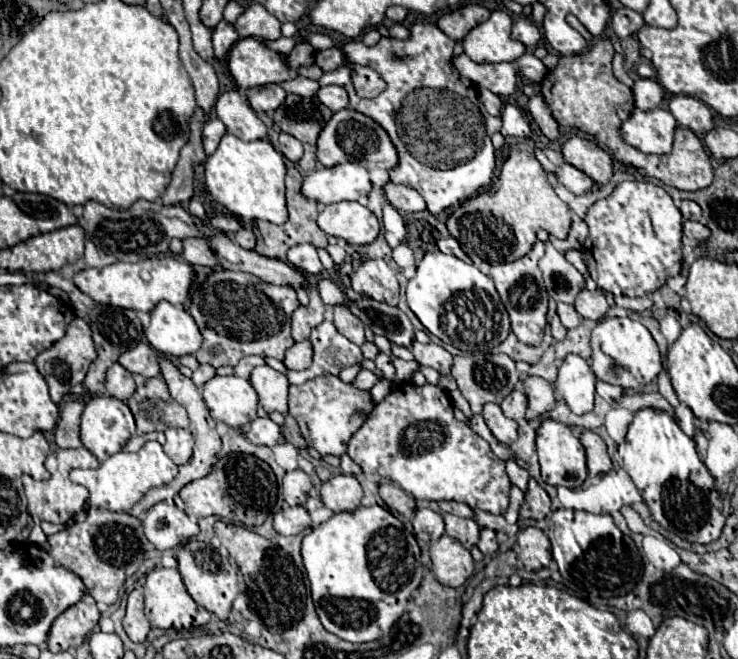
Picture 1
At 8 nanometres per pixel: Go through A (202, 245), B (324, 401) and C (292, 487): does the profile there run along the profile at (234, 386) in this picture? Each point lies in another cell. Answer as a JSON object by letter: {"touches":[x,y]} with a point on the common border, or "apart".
{"A":"apart","B":"apart","C":"apart"}

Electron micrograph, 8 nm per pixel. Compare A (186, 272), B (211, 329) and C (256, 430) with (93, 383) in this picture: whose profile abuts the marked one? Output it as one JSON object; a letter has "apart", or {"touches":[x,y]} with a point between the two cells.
{"A":{"touches":[119,307]},"B":"apart","C":"apart"}

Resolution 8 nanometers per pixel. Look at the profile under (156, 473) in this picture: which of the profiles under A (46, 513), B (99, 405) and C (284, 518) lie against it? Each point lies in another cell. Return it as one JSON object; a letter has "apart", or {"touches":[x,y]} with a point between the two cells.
{"A":{"touches":[80,483]},"B":{"touches":[108,457]},"C":"apart"}

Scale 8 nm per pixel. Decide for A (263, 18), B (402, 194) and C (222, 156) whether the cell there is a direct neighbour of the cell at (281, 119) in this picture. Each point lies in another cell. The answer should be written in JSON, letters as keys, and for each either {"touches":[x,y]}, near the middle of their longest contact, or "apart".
{"A":"apart","B":"apart","C":"apart"}

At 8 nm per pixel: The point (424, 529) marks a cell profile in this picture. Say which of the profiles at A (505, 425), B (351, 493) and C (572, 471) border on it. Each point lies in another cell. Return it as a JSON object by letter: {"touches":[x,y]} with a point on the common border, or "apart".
{"A":"apart","B":"apart","C":"apart"}

